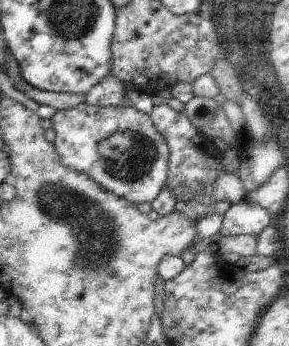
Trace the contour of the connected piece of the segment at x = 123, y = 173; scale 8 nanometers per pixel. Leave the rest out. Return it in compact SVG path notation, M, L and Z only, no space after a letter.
M84 102L72 110L56 112L52 116L52 130L56 132L54 148L60 164L90 176L104 190L126 198L130 204L152 202L166 184L168 144L156 132L150 116L136 108L100 108Z

